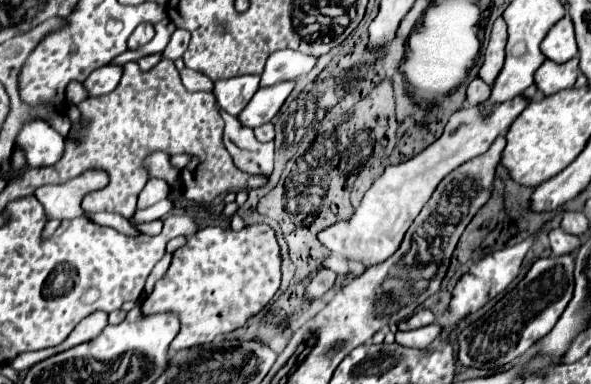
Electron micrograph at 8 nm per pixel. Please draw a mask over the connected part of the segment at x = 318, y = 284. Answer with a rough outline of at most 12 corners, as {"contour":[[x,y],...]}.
{"contour":[[319,270],[307,284],[303,298],[321,300],[333,288],[335,274]]}

